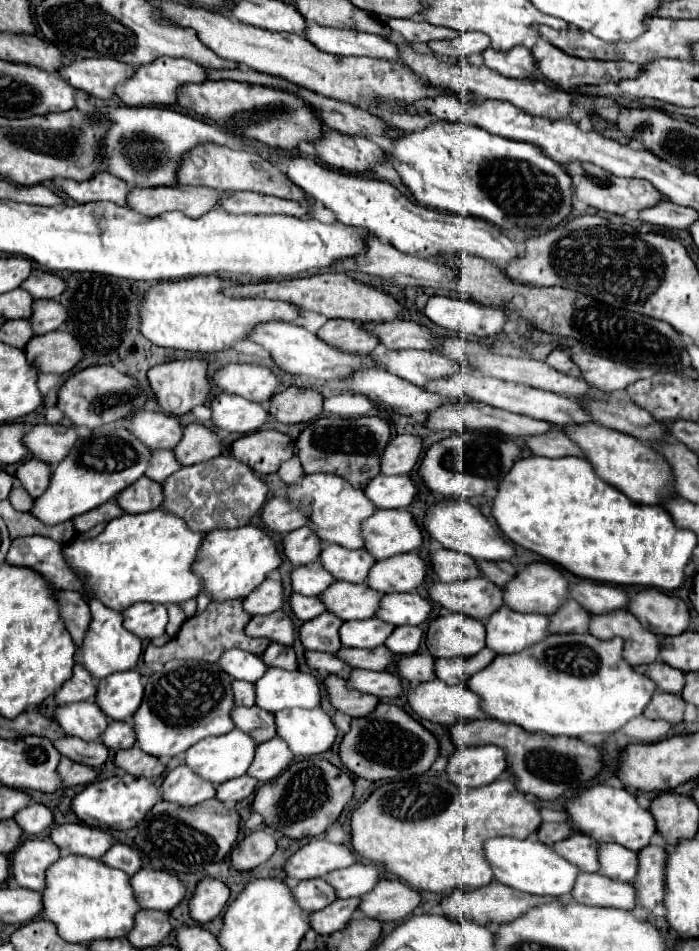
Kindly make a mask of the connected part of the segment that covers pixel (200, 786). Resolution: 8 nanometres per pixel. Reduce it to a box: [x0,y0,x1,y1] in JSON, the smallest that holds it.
[161,766,215,806]

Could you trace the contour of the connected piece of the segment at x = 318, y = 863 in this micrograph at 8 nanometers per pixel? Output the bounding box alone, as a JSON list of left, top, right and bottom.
[285,838,357,880]

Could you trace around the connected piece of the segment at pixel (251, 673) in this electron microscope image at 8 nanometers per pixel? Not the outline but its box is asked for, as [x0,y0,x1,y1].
[219,648,269,682]

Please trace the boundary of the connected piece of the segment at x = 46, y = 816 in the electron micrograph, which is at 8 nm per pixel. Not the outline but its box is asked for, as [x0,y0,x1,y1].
[15,804,53,834]

